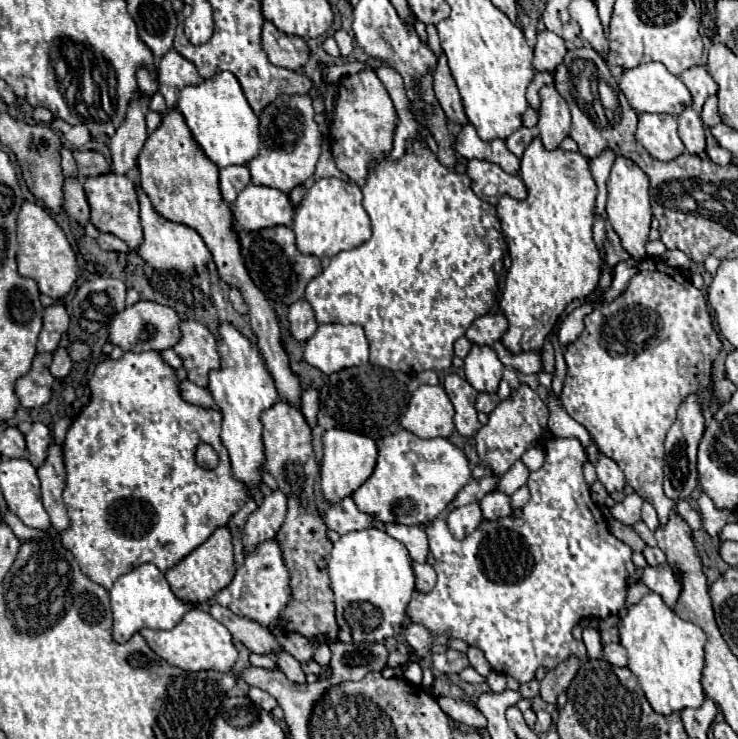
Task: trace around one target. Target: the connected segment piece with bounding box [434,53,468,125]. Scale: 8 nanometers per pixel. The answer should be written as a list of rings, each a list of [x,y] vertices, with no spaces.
[[[440,53],[438,67],[434,71],[434,93],[436,93],[436,99],[438,99],[438,103],[444,109],[448,119],[452,119],[460,125],[468,123],[466,113],[464,113],[464,105],[462,105],[462,97],[456,89],[456,83],[452,81],[448,61],[446,61],[444,53]]]

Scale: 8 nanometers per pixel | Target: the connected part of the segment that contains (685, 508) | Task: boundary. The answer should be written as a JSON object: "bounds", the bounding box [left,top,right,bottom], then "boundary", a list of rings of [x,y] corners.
{"bounds":[676,501,702,531],"boundary":[[[676,501],[676,513],[688,523],[688,527],[690,527],[692,531],[696,531],[696,529],[702,527],[700,515],[688,505],[688,501]]]}

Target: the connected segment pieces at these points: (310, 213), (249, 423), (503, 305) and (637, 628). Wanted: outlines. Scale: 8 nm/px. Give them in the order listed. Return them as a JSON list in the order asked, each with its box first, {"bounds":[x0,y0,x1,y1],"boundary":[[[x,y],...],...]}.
[{"bounds":[292,177,370,257],"boundary":[[[330,177],[330,179],[318,179],[302,203],[294,207],[294,223],[292,231],[296,235],[296,247],[304,255],[316,255],[316,257],[334,257],[340,251],[354,249],[370,239],[370,217],[366,209],[362,207],[362,191],[360,187]]]},{"bounds":[208,323,278,489],"boundary":[[[220,323],[218,325],[218,353],[220,353],[220,369],[212,369],[208,375],[208,389],[214,395],[222,411],[222,443],[230,453],[232,473],[240,481],[244,481],[250,489],[258,487],[260,483],[260,465],[264,463],[264,445],[262,445],[262,423],[260,413],[272,407],[278,401],[278,391],[266,365],[260,357],[260,351],[254,341],[238,331],[234,323]]]},{"bounds":[496,137,600,353],"boundary":[[[536,137],[526,147],[520,165],[528,197],[518,201],[504,195],[496,205],[512,257],[500,299],[500,309],[510,323],[502,343],[512,353],[540,349],[564,307],[574,299],[588,297],[600,281],[600,253],[592,239],[598,189],[590,175],[588,159],[578,151],[548,151]]]},{"bounds":[618,593,706,715],"boundary":[[[648,593],[636,605],[628,607],[628,613],[620,619],[618,635],[628,651],[628,669],[636,675],[656,713],[670,715],[686,707],[702,705],[706,695],[700,677],[704,669],[706,635],[698,625],[680,619],[658,593]]]}]

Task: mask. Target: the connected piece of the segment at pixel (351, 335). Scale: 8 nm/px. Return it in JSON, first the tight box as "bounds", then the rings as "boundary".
{"bounds":[304,325,368,375],"boundary":[[[318,325],[316,333],[304,343],[304,359],[330,375],[346,367],[368,365],[368,341],[360,325]]]}

